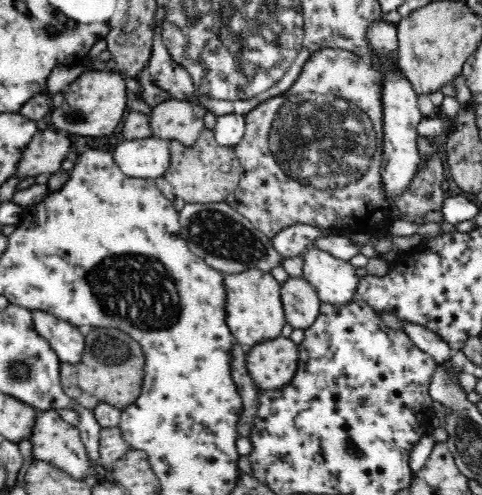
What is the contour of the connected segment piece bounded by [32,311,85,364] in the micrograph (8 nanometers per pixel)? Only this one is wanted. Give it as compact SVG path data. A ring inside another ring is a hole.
M33 311L36 332L45 338L62 363L77 364L84 352L84 336L78 327L44 311Z

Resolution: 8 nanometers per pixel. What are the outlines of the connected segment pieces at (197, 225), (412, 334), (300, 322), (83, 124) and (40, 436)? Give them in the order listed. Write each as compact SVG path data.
M225 201L208 204L185 203L184 208L178 214L181 237L186 241L188 248L214 270L226 275L233 275L248 269L260 269L270 273L273 267L282 265L284 258L281 258L275 251L272 238L262 234L245 216L236 212Z
M401 320L401 322L404 333L420 347L420 350L426 351L428 355L432 356L434 361L442 363L451 360L450 345L446 345L436 333L419 324L412 324L405 320Z
M288 277L281 284L281 301L287 323L294 329L308 328L319 315L321 300L303 277Z
M107 69L86 71L62 92L64 103L58 108L51 109L48 117L50 125L68 135L108 136L123 122L126 90L125 78L117 71Z
M56 410L38 412L32 436L33 459L43 460L62 469L74 479L86 479L96 476L96 463L89 459L86 447L82 443L80 432L68 422L65 422Z

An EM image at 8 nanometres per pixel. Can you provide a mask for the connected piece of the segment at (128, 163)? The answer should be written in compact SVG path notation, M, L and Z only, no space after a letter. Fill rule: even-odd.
M154 136L125 140L116 146L113 158L126 176L158 178L171 164L169 141Z

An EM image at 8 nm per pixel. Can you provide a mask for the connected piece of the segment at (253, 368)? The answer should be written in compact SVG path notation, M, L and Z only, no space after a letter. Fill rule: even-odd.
M290 337L273 338L246 351L246 367L260 390L276 390L290 384L298 368L297 345Z

